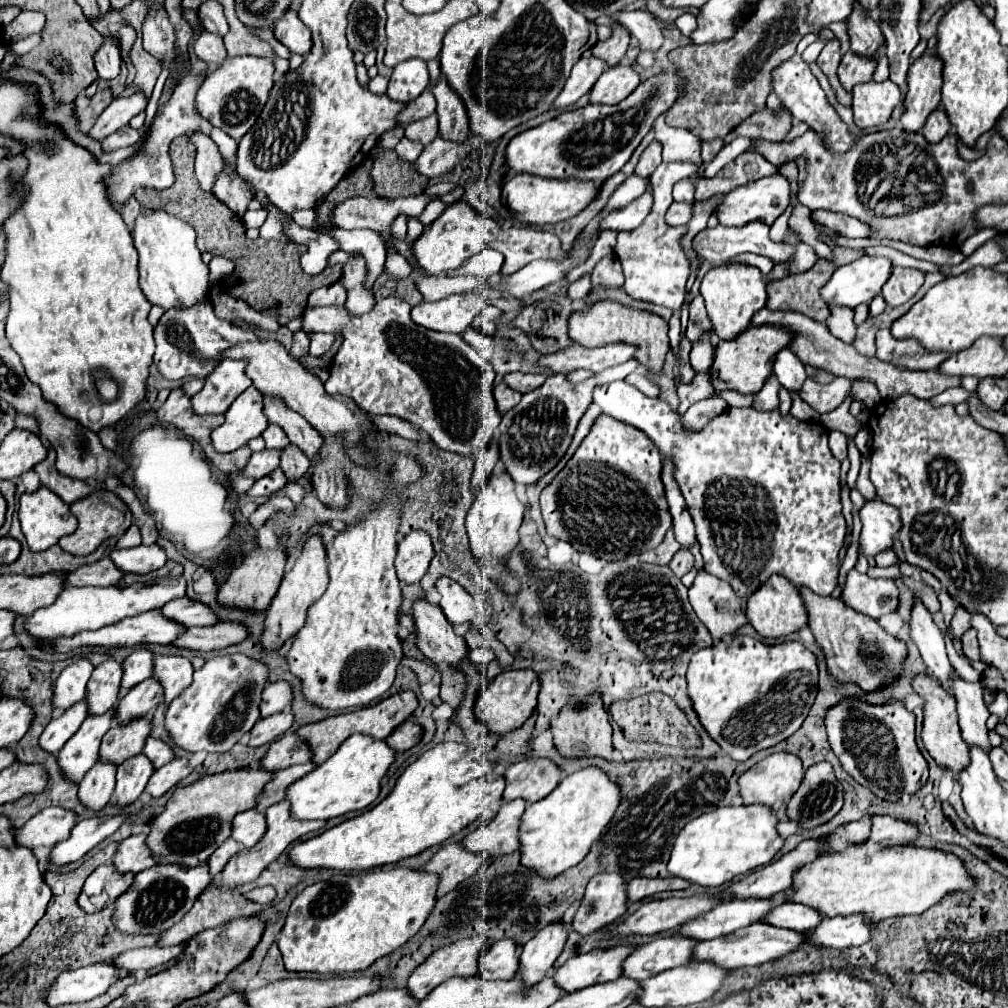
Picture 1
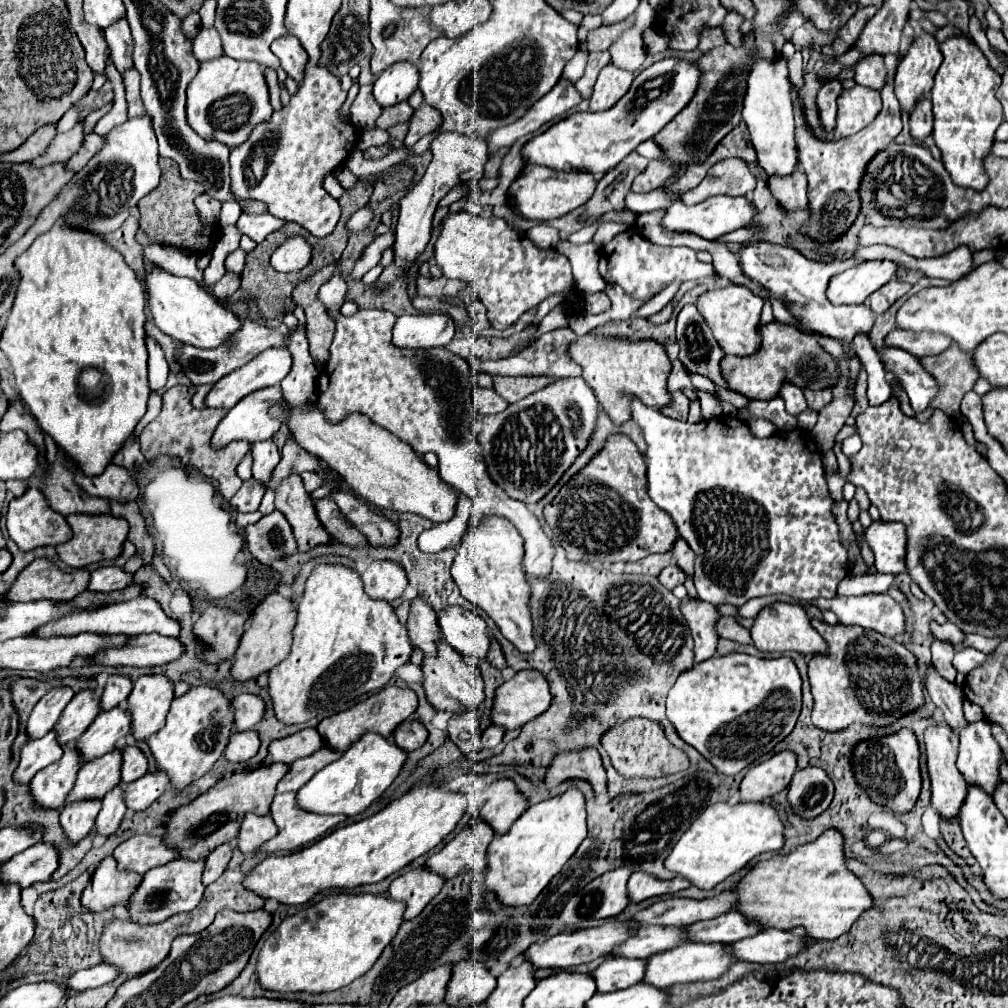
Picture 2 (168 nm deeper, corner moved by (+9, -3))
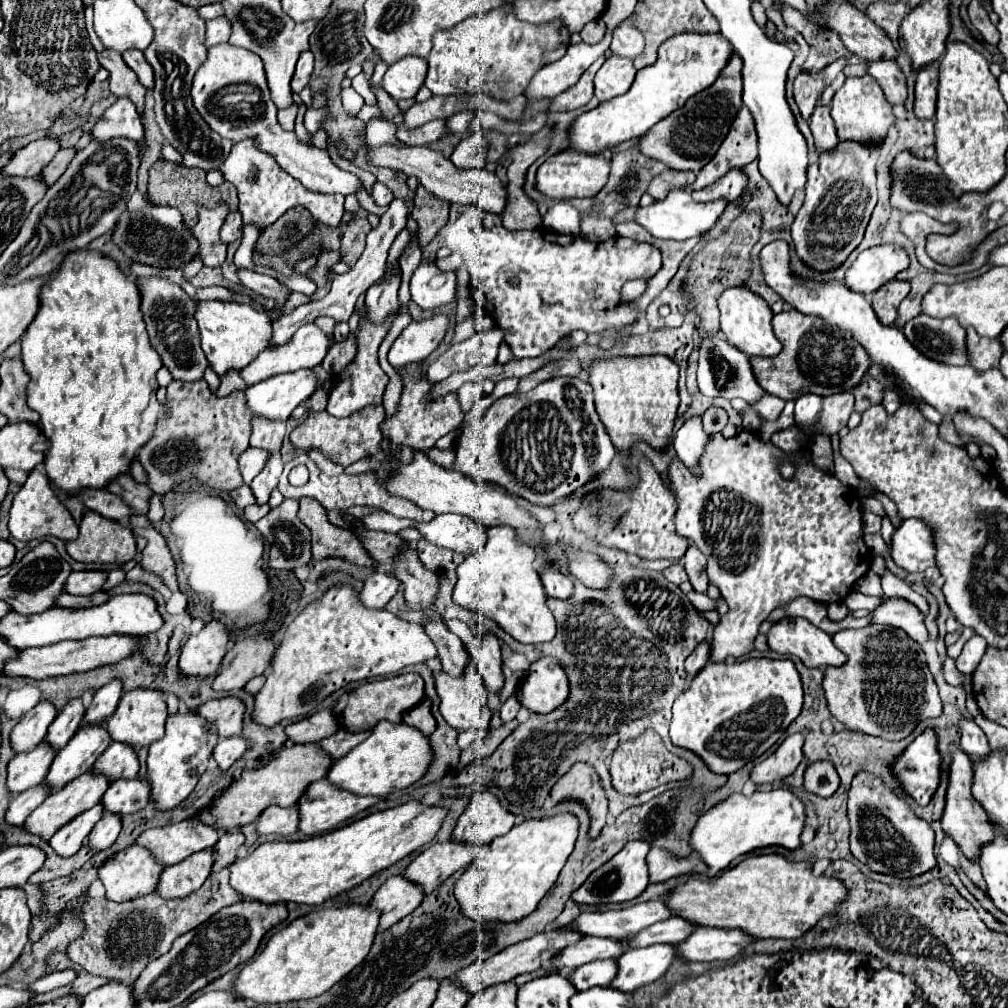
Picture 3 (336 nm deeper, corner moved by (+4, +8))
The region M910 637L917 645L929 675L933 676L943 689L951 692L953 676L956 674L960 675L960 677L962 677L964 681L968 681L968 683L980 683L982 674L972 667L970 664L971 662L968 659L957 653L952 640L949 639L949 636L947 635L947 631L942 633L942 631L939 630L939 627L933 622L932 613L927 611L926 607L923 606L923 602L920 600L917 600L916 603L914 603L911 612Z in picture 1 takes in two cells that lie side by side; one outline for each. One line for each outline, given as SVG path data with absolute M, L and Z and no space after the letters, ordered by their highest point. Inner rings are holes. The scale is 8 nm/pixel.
M920 600L914 603L911 612L910 637L917 645L929 675L933 676L943 689L951 692L956 672L947 658L945 637L933 622L932 613L927 611Z
M947 631L943 633L943 637L945 637L945 651L947 652L947 658L949 658L951 665L953 665L954 672L960 675L964 681L968 681L968 683L980 683L982 674L972 667L970 664L971 662L968 659L957 653L952 640L949 639L949 636L947 635Z

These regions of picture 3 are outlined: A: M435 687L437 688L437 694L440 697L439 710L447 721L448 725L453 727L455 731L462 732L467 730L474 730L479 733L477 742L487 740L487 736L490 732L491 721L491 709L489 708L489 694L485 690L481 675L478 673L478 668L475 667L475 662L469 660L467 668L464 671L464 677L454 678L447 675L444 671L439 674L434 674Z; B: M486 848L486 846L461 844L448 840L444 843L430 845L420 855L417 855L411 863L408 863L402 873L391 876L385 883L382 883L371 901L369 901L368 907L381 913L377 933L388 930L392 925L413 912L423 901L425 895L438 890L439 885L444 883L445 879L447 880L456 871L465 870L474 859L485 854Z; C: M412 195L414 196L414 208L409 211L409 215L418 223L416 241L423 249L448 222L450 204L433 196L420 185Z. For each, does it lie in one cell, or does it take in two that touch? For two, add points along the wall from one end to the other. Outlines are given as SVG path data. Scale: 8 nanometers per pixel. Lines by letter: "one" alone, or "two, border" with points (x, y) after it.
A: one
B: two, border (400, 873), (405, 879), (416, 884), (425, 894)
C: one

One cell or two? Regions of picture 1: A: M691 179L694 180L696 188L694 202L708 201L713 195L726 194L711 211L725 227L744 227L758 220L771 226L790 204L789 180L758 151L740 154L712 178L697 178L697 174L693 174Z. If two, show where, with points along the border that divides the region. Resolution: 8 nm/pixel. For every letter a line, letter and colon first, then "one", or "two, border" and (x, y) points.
A: two, border (777, 172), (775, 171), (768, 176), (736, 186), (725, 193)

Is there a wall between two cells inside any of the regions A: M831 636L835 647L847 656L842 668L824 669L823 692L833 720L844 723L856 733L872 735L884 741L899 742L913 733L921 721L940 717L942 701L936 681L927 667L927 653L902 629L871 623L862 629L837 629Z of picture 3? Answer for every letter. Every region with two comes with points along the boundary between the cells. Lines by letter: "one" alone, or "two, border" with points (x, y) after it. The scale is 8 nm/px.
A: one

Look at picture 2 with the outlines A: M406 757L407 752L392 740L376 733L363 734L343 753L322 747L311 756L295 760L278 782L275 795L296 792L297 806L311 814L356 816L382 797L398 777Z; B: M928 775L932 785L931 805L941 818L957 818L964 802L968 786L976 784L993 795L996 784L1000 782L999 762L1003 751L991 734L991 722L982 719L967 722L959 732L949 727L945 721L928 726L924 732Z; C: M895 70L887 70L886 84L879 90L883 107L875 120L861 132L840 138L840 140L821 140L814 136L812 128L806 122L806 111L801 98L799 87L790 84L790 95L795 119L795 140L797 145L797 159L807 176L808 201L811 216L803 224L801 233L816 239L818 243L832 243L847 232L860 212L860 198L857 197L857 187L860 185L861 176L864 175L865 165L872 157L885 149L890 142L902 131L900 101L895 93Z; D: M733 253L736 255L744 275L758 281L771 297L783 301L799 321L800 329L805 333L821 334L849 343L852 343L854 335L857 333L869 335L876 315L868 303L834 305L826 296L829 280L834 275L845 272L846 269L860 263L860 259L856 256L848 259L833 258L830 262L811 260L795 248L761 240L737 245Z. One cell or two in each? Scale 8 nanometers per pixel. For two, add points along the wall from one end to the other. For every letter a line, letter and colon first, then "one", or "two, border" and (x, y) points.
A: two, border (342, 755), (321, 767), (296, 792)
B: two, border (958, 732), (956, 766), (968, 785)
C: one
D: one

